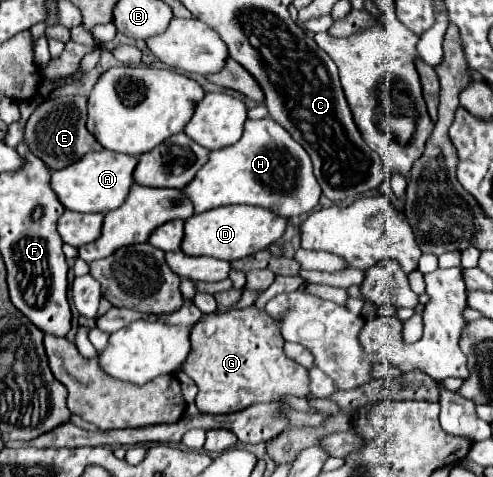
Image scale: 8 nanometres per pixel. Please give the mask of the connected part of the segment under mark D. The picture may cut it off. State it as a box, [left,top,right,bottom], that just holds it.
[182,205,288,260]

